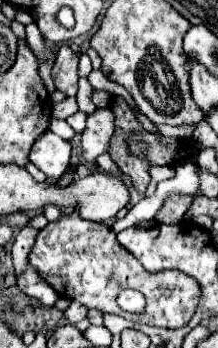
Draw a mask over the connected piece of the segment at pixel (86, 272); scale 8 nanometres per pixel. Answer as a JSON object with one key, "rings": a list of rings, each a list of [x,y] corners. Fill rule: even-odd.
{"rings":[[[76,211],[62,215],[58,221],[48,223],[36,237],[36,243],[28,255],[38,273],[54,287],[60,297],[74,299],[88,309],[100,309],[102,313],[114,313],[134,323],[178,329],[184,327],[198,305],[198,283],[180,271],[148,273],[134,255],[130,255],[118,241],[110,227],[94,221],[84,221]],[[124,289],[136,289],[146,297],[146,311],[132,315],[116,305],[116,297]]]}

